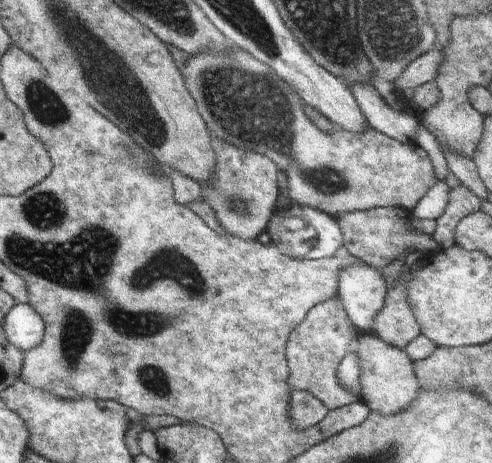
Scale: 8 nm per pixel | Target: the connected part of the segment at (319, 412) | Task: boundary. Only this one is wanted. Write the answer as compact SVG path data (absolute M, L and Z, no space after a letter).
M292 389L290 416L293 427L305 429L324 420L327 409L312 393L305 390Z

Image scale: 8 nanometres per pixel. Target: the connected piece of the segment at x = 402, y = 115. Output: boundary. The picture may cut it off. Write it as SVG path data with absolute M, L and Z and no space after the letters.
M370 83L348 87L356 99L367 123L378 132L400 141L402 144L414 142L420 121L404 110L391 107Z

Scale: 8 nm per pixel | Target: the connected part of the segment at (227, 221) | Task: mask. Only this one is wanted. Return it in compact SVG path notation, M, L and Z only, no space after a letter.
M212 136L212 148L215 150L216 172L208 185L203 185L203 200L216 212L221 227L228 235L244 240L256 239L266 231L270 218L277 211L278 169L272 160L266 156L246 152L242 148L232 146L230 143Z

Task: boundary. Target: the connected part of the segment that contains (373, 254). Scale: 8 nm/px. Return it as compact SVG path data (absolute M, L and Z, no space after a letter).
M395 207L352 211L336 216L342 231L344 248L356 260L369 264L381 272L388 264L392 264L400 256L408 256L412 251L418 251L424 255L435 255L441 249L439 244L432 240L432 236L410 226L413 219L414 217L409 213Z

